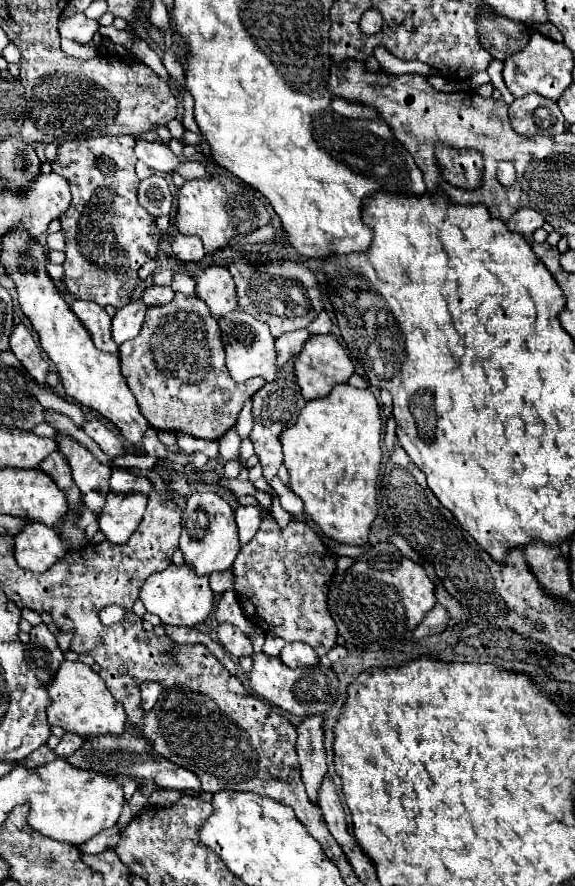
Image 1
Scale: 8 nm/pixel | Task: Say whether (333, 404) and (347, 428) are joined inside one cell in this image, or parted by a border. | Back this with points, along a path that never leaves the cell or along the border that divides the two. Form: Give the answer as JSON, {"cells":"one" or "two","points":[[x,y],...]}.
{"cells":"one","points":[[349,427]]}

